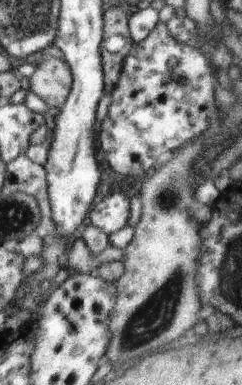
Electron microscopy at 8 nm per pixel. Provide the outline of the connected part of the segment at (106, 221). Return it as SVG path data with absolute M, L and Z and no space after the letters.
M124 192L110 193L91 208L87 221L106 235L122 229L130 219L130 199Z

